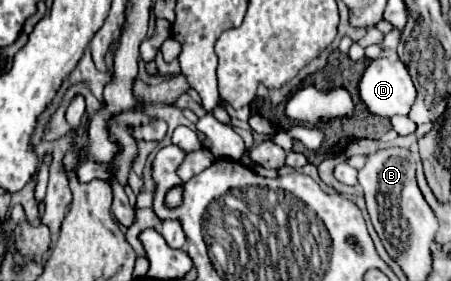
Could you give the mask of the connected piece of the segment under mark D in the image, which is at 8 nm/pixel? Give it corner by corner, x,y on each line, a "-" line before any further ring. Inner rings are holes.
378,57
368,63
358,83
358,95
360,101
366,105
368,113
384,119
390,119
394,115
408,115
410,107
416,101
416,89
406,65
400,59
390,59
390,57

